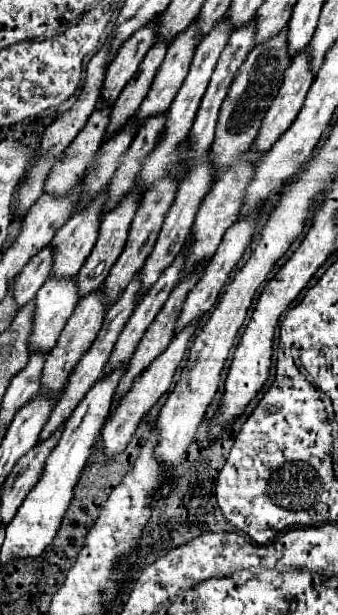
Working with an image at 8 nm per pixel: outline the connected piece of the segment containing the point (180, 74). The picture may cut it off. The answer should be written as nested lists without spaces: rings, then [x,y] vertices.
[[[191,21],[191,29],[187,29],[187,33],[179,33],[179,37],[169,45],[165,61],[159,67],[155,81],[151,85],[151,91],[147,93],[137,111],[139,123],[143,123],[151,115],[167,111],[167,107],[175,99],[175,93],[187,77],[187,69],[191,65],[191,57],[197,45],[199,33],[195,33],[195,21]]]

